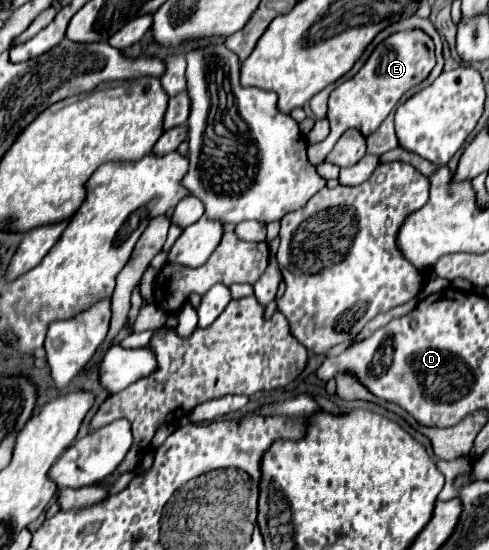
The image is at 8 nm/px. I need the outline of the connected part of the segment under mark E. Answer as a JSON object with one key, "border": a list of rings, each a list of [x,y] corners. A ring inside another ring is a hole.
{"border":[[[409,30],[409,32],[397,32],[389,36],[385,42],[381,42],[375,52],[369,56],[365,66],[347,82],[337,86],[329,96],[329,112],[327,118],[331,122],[329,136],[319,144],[309,144],[307,156],[311,164],[319,164],[325,160],[325,156],[333,150],[337,140],[351,128],[361,130],[363,136],[375,132],[381,122],[389,116],[389,112],[395,108],[399,98],[413,86],[421,84],[429,72],[435,66],[435,46],[433,40],[423,30]]]}

